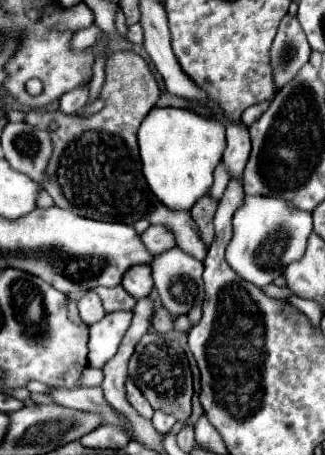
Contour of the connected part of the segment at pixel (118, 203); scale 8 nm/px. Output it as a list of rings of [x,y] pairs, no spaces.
[[[131,50],[109,54],[105,60],[105,84],[99,98],[105,106],[89,118],[65,116],[61,110],[47,112],[43,108],[27,112],[25,122],[37,124],[37,128],[53,126],[53,156],[45,172],[43,188],[49,192],[55,206],[85,218],[123,224],[135,224],[145,218],[149,224],[169,228],[179,248],[203,262],[207,248],[199,238],[197,224],[189,216],[189,210],[171,212],[171,208],[165,208],[165,204],[149,192],[141,172],[137,128],[159,100],[159,86],[147,62]]]

